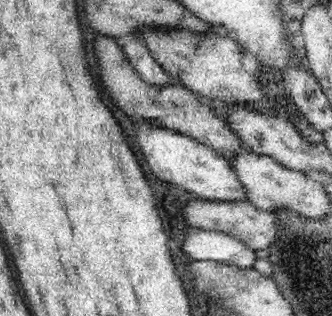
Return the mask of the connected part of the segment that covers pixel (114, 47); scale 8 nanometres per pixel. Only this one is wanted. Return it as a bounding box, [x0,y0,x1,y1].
[93,34,249,159]

